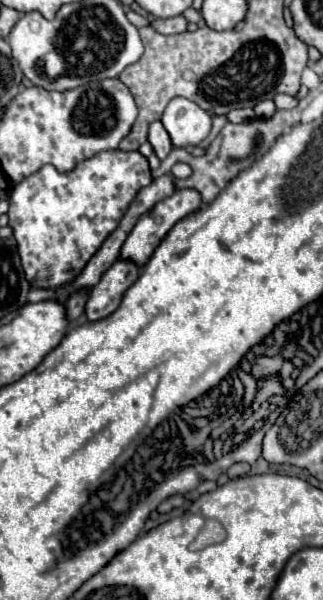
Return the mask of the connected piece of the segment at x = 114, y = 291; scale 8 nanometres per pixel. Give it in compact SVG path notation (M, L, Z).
M117 260L103 274L101 282L89 290L89 298L85 304L87 320L97 322L113 314L119 308L125 290L135 282L137 276L139 276L139 266L127 260Z

